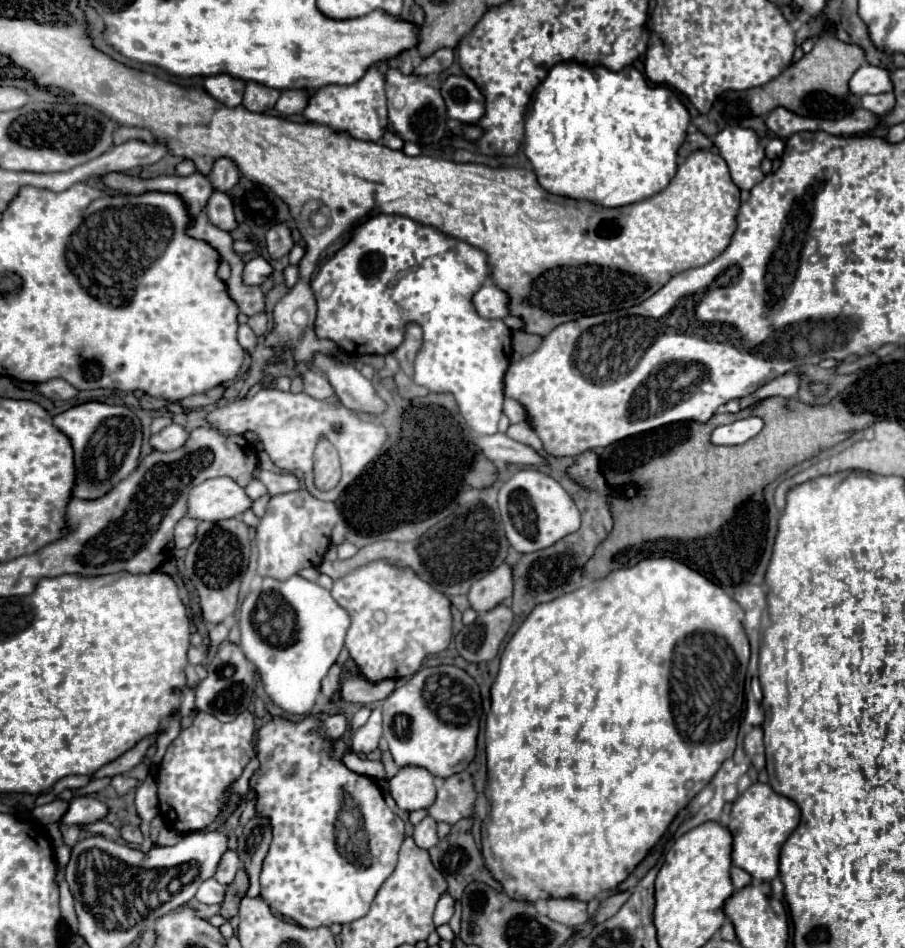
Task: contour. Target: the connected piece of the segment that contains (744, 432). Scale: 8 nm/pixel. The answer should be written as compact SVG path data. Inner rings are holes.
M748 417L734 421L730 425L720 425L712 431L710 441L714 445L740 445L750 439L750 435L760 433L762 429L762 419L760 417Z

